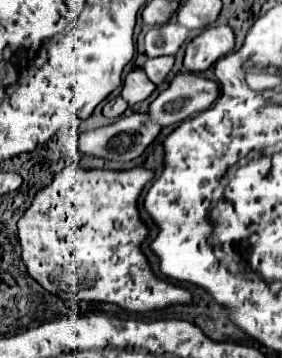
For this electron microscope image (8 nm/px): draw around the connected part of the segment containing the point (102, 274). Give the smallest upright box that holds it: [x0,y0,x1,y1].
[18,165,200,313]

